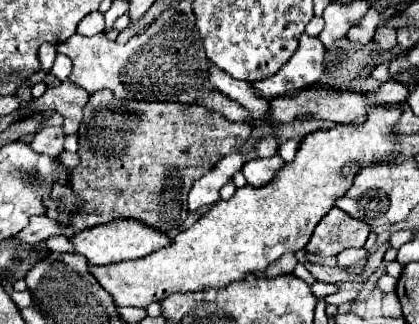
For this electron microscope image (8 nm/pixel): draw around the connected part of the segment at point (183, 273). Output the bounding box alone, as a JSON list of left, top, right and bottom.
[89,106,403,308]

